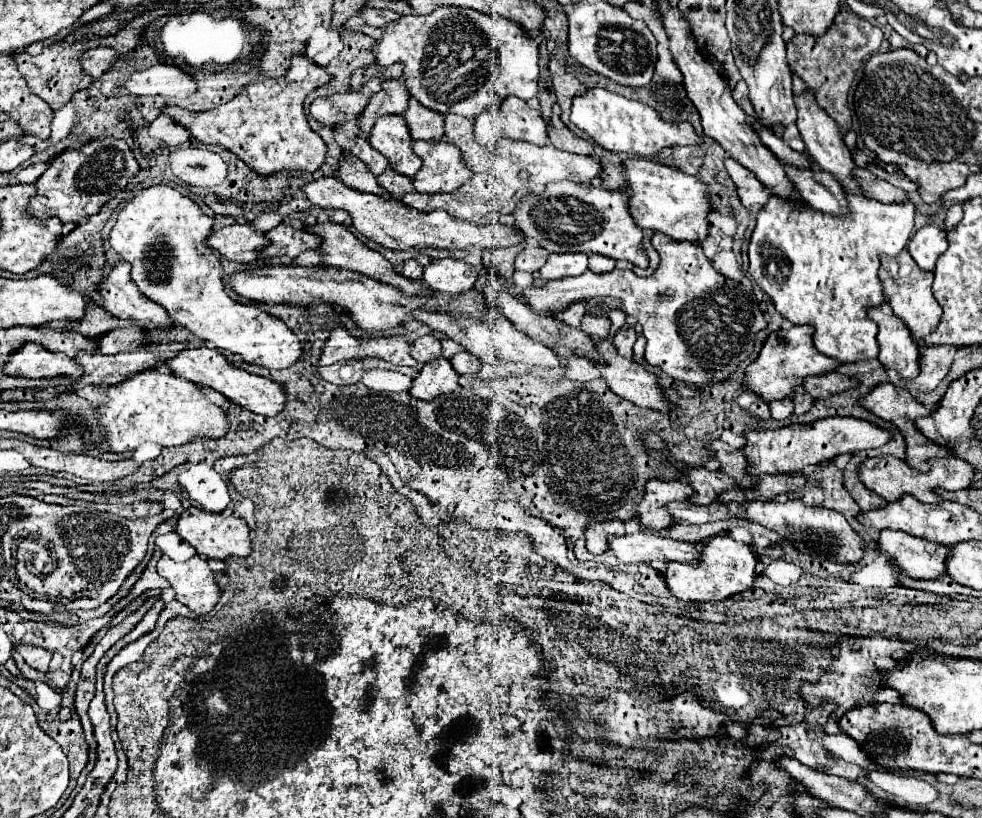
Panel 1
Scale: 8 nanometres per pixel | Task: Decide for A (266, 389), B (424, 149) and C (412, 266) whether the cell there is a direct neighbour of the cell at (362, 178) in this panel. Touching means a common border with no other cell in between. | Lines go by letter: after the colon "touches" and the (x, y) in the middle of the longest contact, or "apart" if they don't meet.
A: apart
B: apart
C: apart

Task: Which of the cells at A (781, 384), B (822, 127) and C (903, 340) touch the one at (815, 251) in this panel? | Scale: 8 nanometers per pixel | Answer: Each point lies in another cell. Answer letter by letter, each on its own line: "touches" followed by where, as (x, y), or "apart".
A: touches (815, 344)
B: touches (852, 192)
C: touches (876, 324)

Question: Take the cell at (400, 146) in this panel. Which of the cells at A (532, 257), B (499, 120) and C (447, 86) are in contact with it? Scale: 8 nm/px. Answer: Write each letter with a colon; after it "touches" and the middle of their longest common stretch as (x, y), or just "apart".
A: apart
B: apart
C: apart

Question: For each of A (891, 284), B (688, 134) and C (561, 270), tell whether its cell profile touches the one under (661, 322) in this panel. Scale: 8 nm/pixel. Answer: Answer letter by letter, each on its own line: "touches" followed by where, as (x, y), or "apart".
A: apart
B: apart
C: touches (567, 276)

